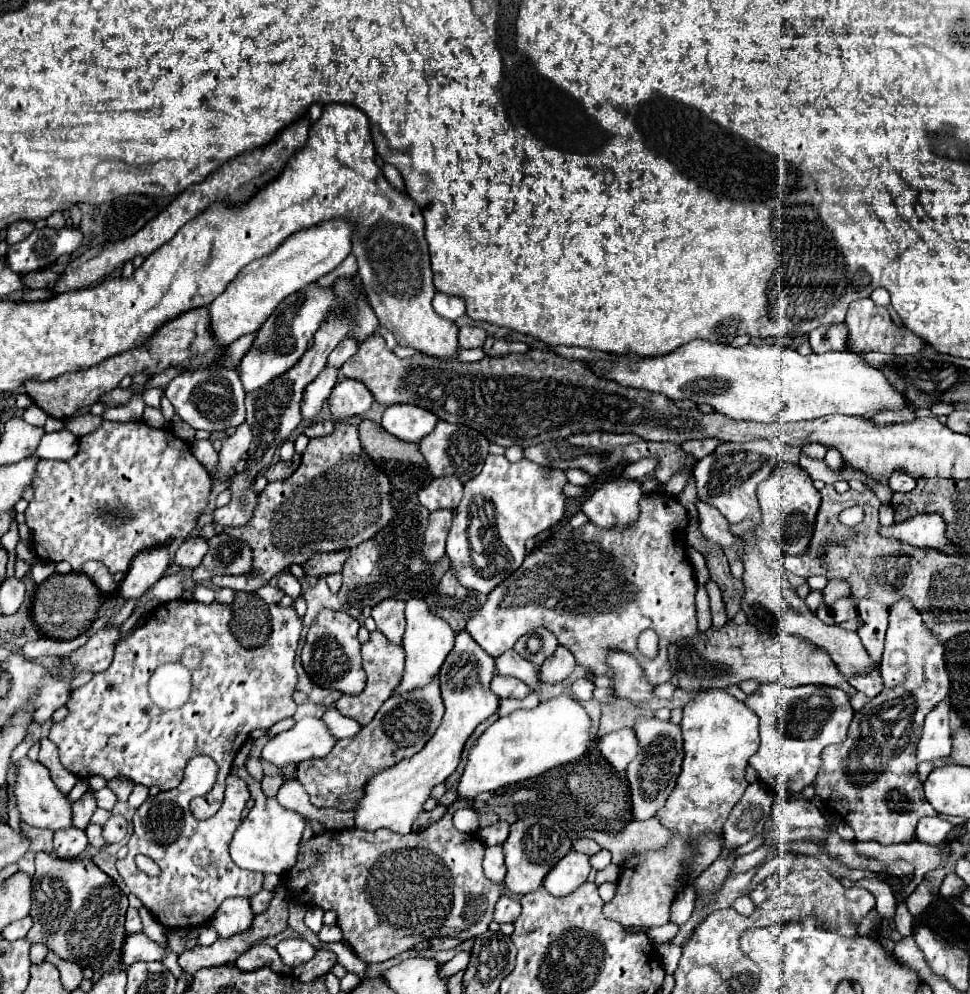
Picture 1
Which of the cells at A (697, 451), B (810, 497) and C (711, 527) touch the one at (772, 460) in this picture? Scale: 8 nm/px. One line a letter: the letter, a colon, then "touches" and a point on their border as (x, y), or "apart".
A: touches (708, 454)
B: touches (758, 486)
C: touches (716, 509)

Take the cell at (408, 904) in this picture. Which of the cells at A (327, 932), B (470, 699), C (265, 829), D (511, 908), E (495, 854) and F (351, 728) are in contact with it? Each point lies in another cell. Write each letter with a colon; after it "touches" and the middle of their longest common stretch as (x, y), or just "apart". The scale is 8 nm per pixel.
A: touches (341, 930)
B: touches (382, 828)
C: touches (295, 863)
D: touches (494, 906)
E: touches (484, 872)
F: apart

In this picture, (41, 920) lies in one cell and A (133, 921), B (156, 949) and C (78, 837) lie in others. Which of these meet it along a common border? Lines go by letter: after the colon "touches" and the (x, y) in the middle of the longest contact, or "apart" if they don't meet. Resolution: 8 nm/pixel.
A: touches (124, 921)
B: touches (121, 950)
C: touches (68, 858)

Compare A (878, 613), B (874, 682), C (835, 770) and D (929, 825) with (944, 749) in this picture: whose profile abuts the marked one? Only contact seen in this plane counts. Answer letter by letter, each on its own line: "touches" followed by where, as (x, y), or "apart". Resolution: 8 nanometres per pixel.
A: apart
B: apart
C: touches (923, 725)
D: apart

